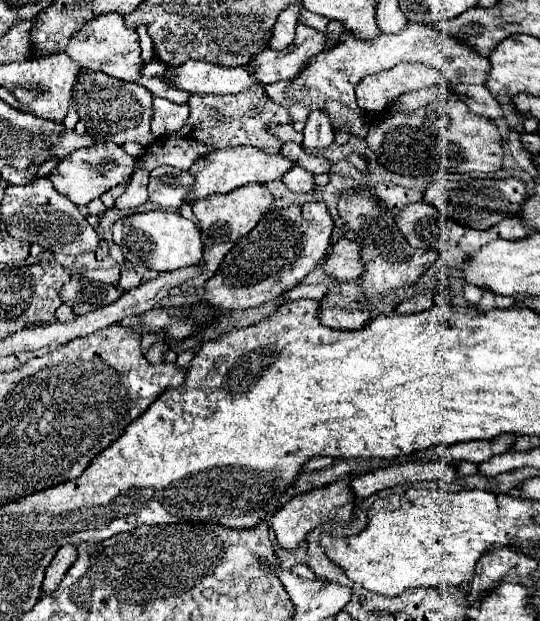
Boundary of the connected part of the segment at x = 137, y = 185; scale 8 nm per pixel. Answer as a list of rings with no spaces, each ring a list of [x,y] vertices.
[[[138,168],[130,182],[128,182],[128,188],[126,192],[116,200],[116,208],[136,208],[140,204],[144,204],[148,200],[148,176],[150,172],[144,170],[144,168]]]

